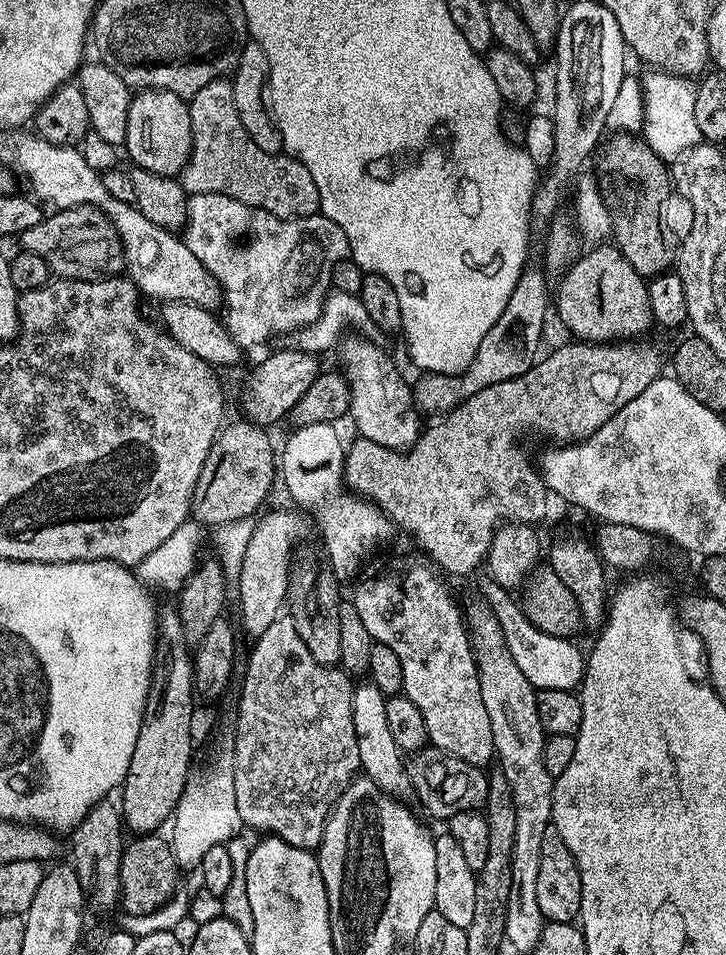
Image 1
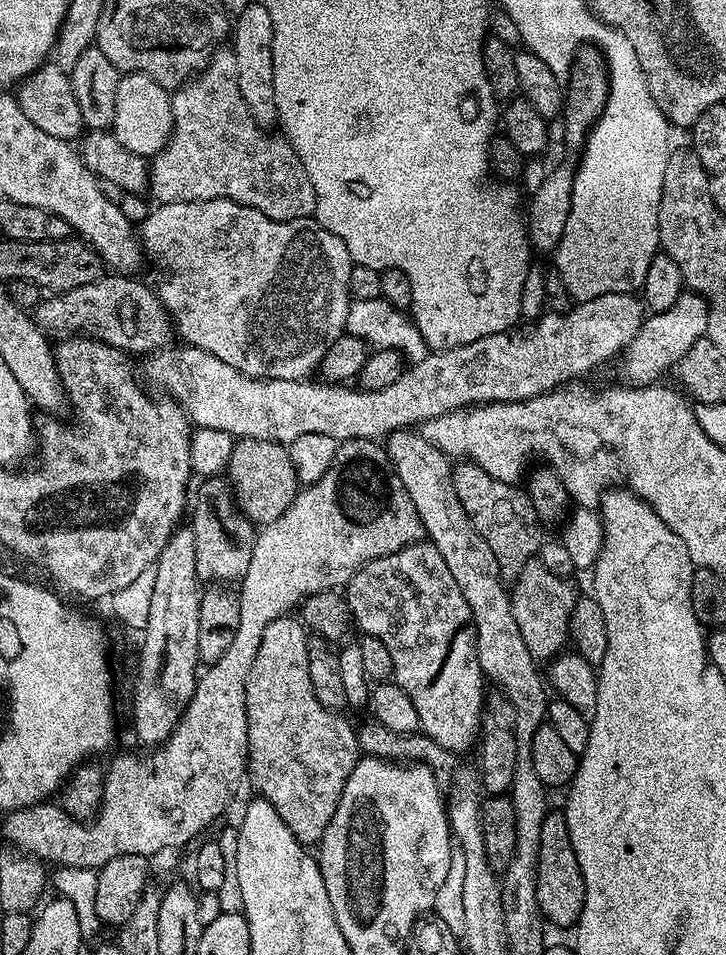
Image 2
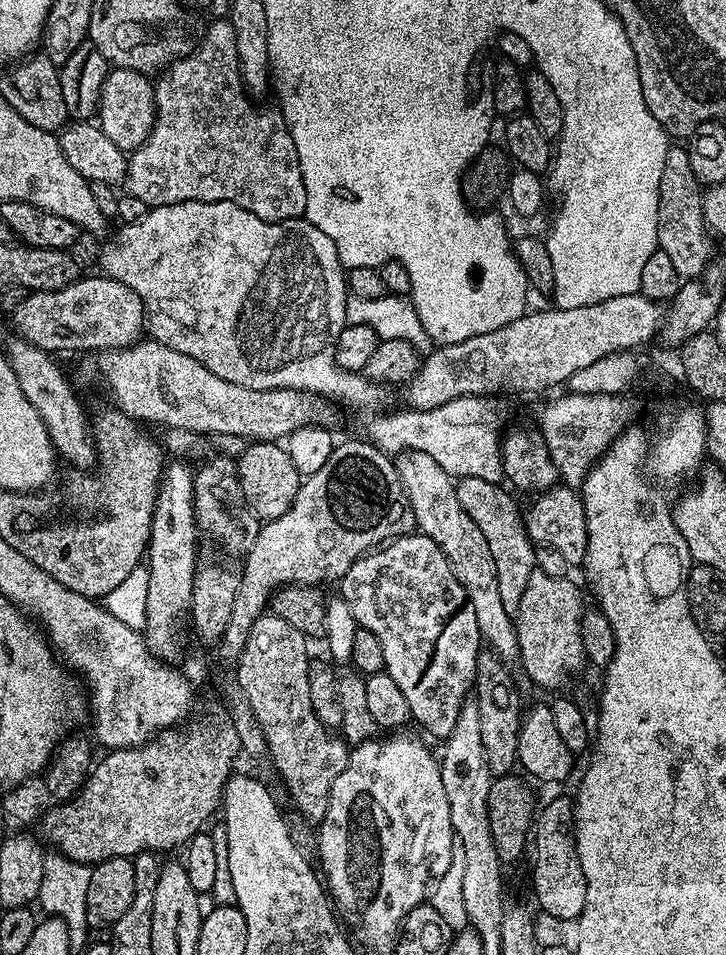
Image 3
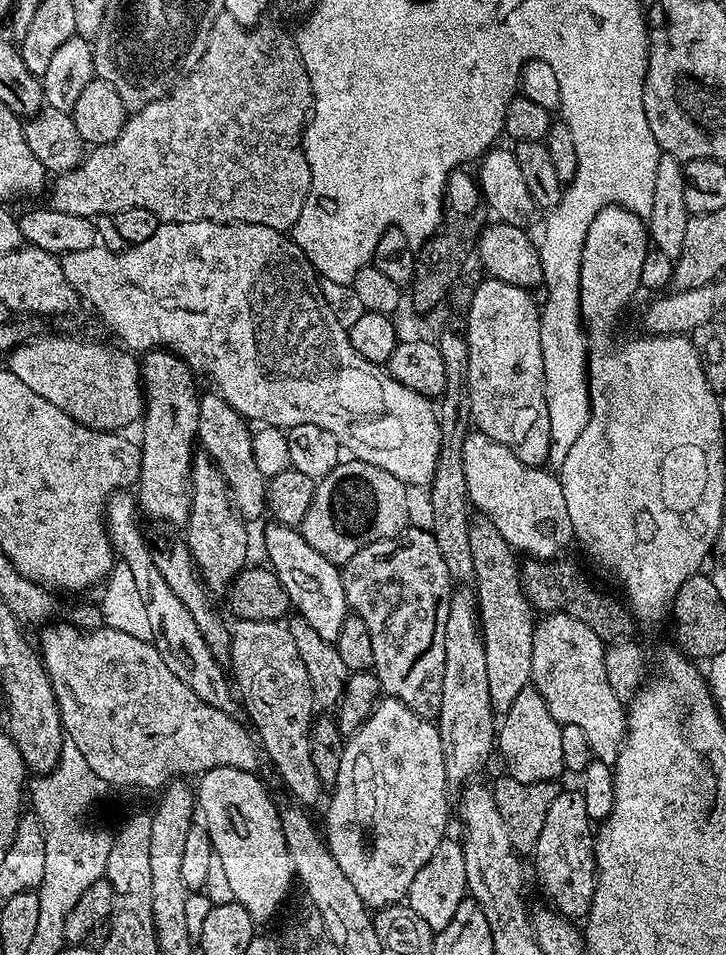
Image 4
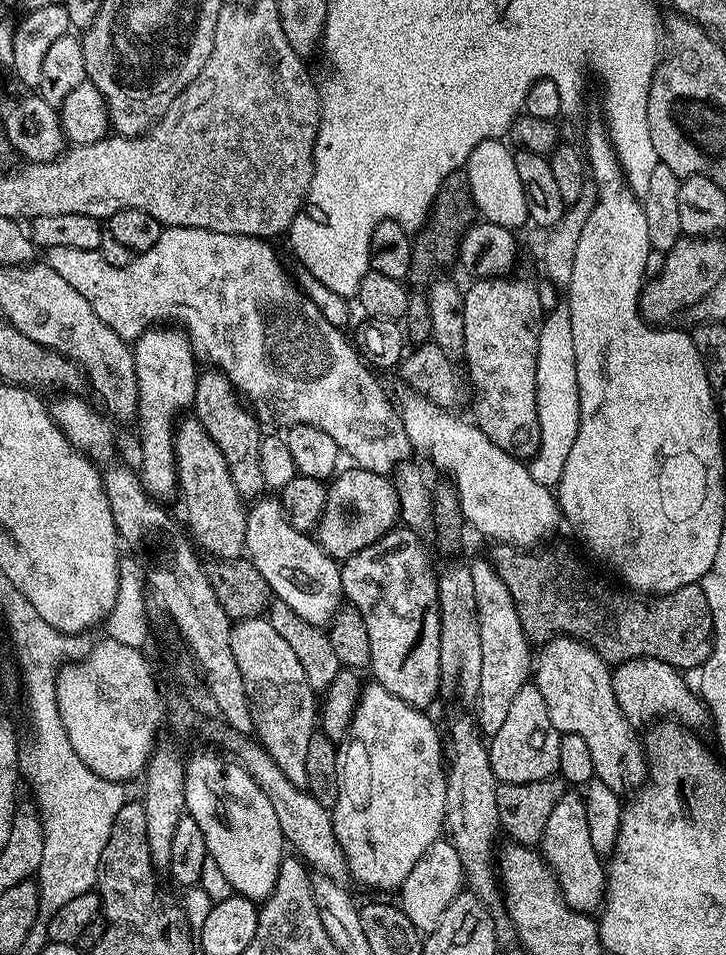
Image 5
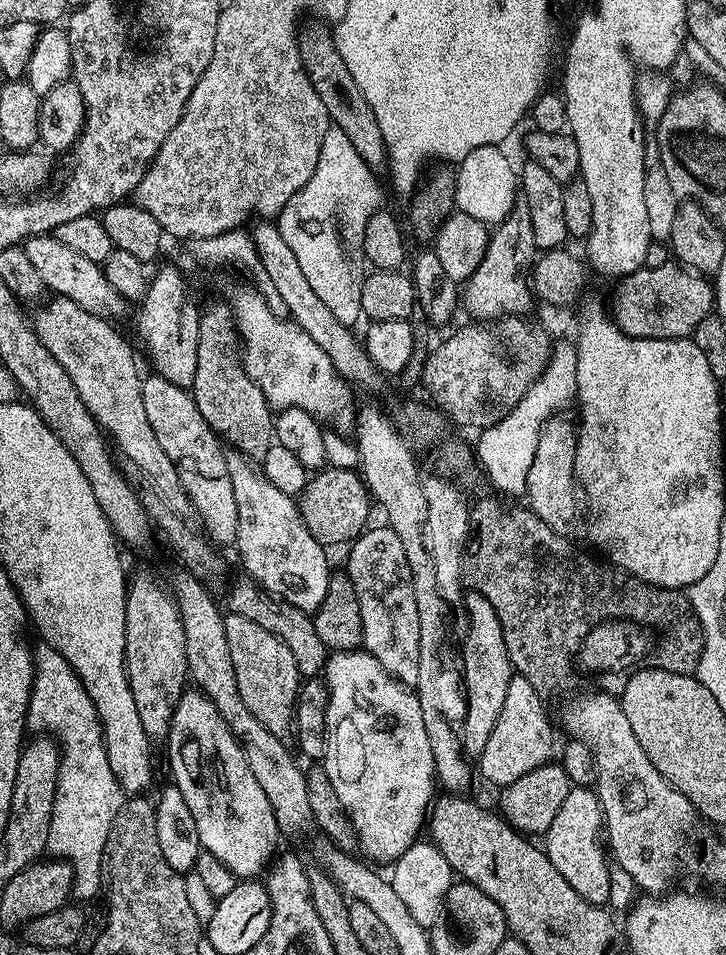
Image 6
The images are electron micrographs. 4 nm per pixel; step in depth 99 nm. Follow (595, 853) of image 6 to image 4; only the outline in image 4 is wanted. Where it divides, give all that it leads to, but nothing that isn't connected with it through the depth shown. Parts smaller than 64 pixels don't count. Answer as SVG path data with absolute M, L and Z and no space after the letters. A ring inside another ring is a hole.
M562 790L546 814L542 834L538 834L536 880L551 907L570 921L580 922L587 917L596 889L596 854L594 824L586 810L583 791Z

